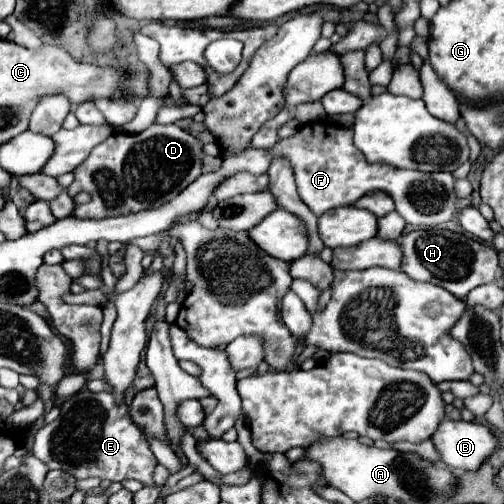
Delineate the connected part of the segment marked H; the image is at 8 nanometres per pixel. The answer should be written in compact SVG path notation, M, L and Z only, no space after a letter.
M439 228L413 230L405 236L401 236L399 246L403 252L401 270L407 276L411 276L413 280L437 284L461 300L473 288L493 282L497 276L497 270L499 270L497 250L491 244L467 238L465 234L455 234L449 230L439 230Z

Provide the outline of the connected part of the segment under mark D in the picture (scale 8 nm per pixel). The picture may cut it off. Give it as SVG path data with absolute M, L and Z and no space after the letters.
M153 124L141 134L115 132L101 142L89 156L75 168L73 184L67 194L75 198L79 192L91 194L87 204L75 204L75 218L107 218L123 216L159 204L171 202L195 178L201 176L201 142L175 124Z

